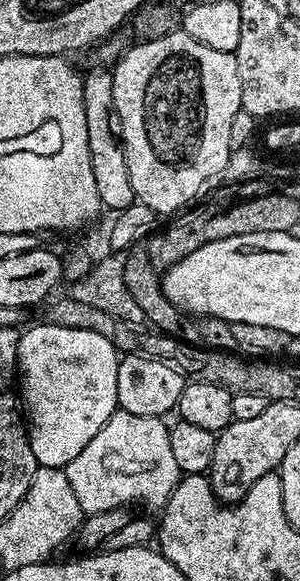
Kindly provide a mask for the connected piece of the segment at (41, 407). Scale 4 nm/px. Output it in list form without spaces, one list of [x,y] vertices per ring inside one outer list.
[[[45,324],[31,326],[21,333],[16,353],[18,394],[28,421],[30,452],[34,452],[37,466],[63,468],[71,464],[74,456],[78,456],[78,452],[82,452],[82,448],[86,448],[94,436],[98,436],[106,420],[110,420],[112,413],[117,410],[120,358],[110,339],[97,332]]]

